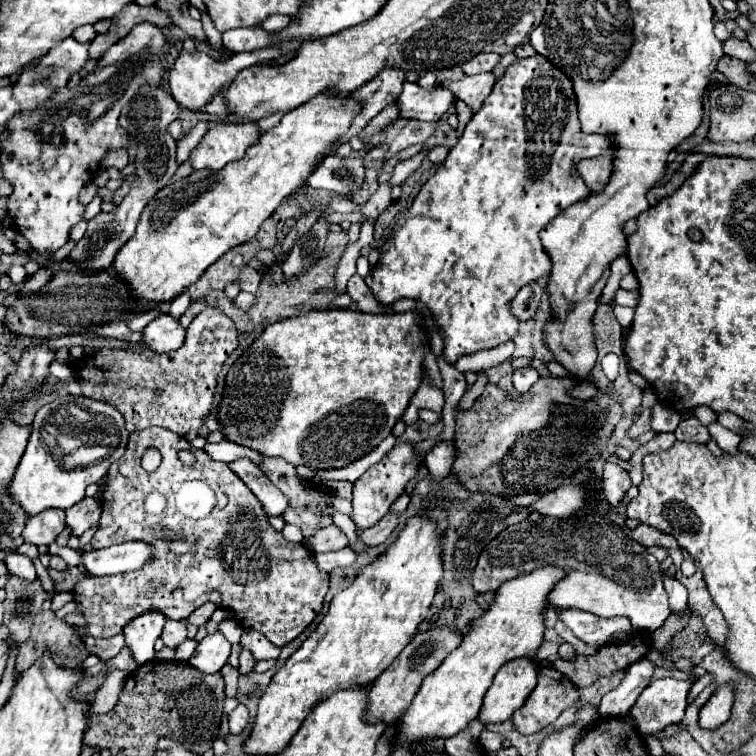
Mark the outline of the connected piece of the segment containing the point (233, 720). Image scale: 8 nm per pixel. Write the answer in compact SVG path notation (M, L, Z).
M238 704L238 706L228 714L228 720L230 720L230 734L240 734L240 732L246 728L248 720L250 720L246 706L244 706L244 704Z

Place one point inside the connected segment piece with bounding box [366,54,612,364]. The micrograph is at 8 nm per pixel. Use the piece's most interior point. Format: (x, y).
(470, 241)

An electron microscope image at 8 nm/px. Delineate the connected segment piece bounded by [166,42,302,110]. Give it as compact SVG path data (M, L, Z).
M288 42L288 44L284 44L284 46L280 46L280 48L262 48L262 50L256 50L256 52L242 52L242 54L234 54L230 60L214 60L212 56L208 56L208 54L204 54L204 52L186 52L186 50L182 50L180 52L180 56L174 60L174 64L172 66L168 66L166 68L166 76L168 76L168 86L170 86L170 94L172 94L172 98L180 104L180 106L184 106L184 108L188 108L188 110L202 110L206 104L208 104L208 100L212 98L212 94L214 94L214 90L218 90L218 88L228 88L228 84L236 78L236 74L240 72L240 70L244 70L244 68L248 68L248 66L254 66L254 64L262 64L264 60L268 62L268 60L274 60L274 58L278 58L280 54L286 54L286 52L290 52L290 50L298 50L298 46L300 46L302 42Z

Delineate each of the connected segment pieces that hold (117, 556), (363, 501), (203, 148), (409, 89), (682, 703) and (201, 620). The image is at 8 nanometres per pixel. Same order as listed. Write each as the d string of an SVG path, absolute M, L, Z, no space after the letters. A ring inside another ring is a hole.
M56 542L49 545L50 554L60 556L70 568L84 568L90 576L112 576L128 570L142 568L150 558L150 548L144 542L124 542L102 550L72 550L68 546L58 546Z
M396 444L376 466L372 466L368 472L364 472L354 482L354 498L352 498L352 512L350 520L356 526L356 532L364 532L378 524L378 520L388 512L388 508L394 504L394 500L404 492L406 484L418 474L420 462L414 456L414 446L410 444Z
M220 122L206 132L198 148L190 154L190 162L196 170L220 170L228 162L240 160L244 152L260 138L258 124L230 124Z
M404 82L402 94L396 98L400 108L400 120L440 120L440 116L450 108L454 94L442 86L436 86L432 92L420 88L414 82Z
M676 678L652 680L630 710L640 734L658 734L668 724L680 722L684 718L688 690L690 682Z
M207 602L206 604L202 605L200 608L196 609L188 618L188 623L200 627L205 624L205 622L211 617L214 611L218 607L216 604Z

